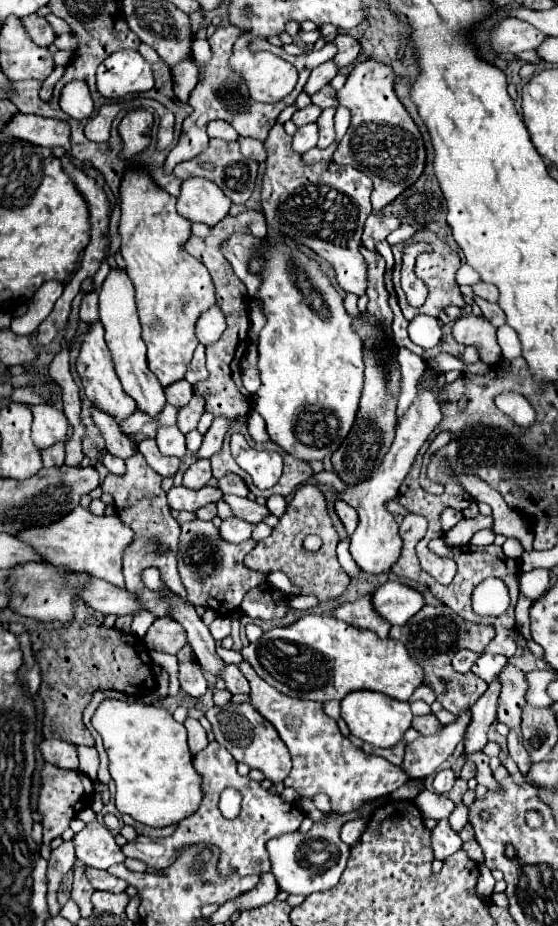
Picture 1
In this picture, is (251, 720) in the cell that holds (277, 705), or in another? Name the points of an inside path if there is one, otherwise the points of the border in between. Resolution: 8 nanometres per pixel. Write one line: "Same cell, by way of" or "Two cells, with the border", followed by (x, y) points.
Two cells, with the border (250, 702), (265, 719), (268, 719), (273, 724), (273, 727), (275, 727), (281, 739), (285, 742), (291, 754), (292, 769), (284, 784)

